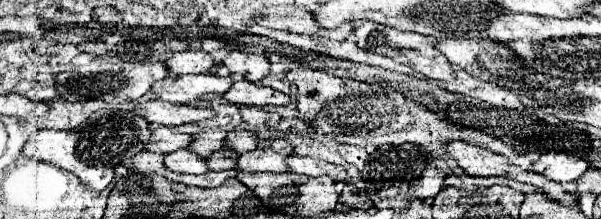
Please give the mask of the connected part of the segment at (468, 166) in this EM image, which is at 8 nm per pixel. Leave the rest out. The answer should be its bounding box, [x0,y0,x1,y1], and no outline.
[447,141,507,175]

